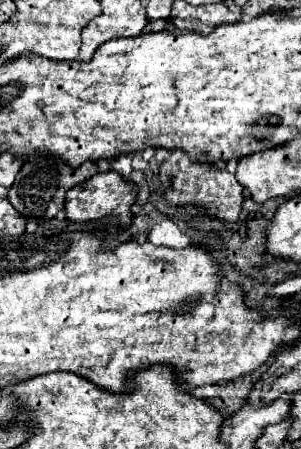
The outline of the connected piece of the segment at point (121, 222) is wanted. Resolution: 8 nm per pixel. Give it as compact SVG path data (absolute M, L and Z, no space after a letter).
M110 170L102 174L98 172L90 180L78 184L78 188L70 188L70 192L66 192L66 204L64 204L66 220L86 224L86 222L96 222L104 216L116 216L118 226L126 230L132 224L130 206L134 204L134 200L136 200L136 186L132 182L126 182L116 172L110 172Z

